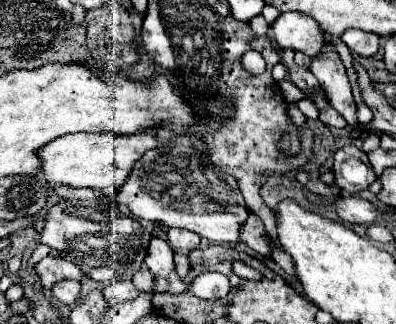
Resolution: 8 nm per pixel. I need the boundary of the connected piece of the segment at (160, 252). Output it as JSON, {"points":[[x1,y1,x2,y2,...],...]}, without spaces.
{"points":[[155,236,149,242,145,264,147,264,147,268,151,270,151,274,155,278,153,294,163,294,163,292,181,294,183,290,187,290,187,284,175,272,171,246,165,240,161,240,159,236]]}

